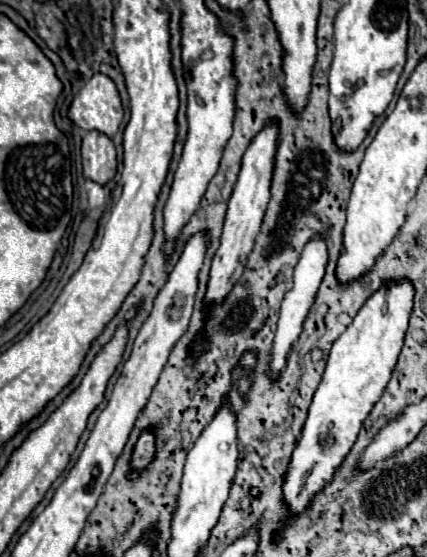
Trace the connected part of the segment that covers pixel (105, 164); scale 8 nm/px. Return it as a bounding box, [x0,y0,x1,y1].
[82,131,116,185]

